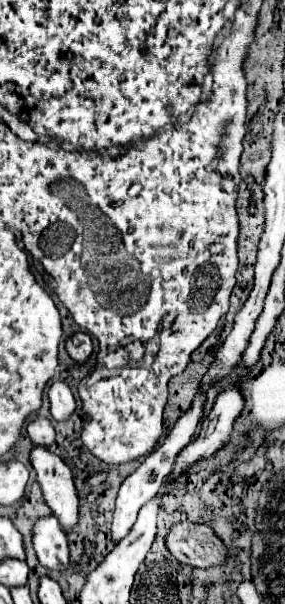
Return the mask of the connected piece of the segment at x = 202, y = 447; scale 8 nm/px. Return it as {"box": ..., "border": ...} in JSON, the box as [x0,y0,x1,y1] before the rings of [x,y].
{"box":[169,386,243,478],"border":[[[233,386],[225,388],[217,396],[213,410],[205,418],[201,434],[189,446],[185,446],[181,450],[169,476],[175,478],[175,476],[187,472],[193,462],[213,456],[223,444],[227,444],[231,430],[233,430],[233,422],[241,410],[243,410],[243,398],[237,392],[237,388],[233,388]]]}

